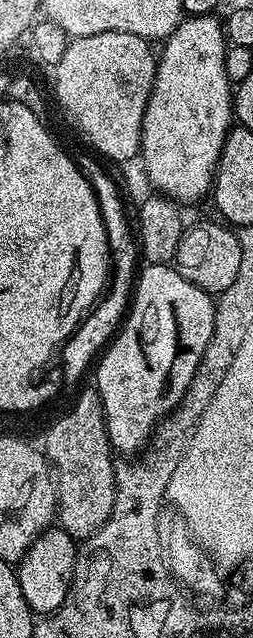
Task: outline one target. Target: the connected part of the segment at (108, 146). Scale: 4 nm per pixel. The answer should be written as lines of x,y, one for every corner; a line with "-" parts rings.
94,33
90,37
72,39
62,61
54,68
56,75
56,99
68,110
68,115
80,126
88,143
100,155
116,163
128,163
140,153
142,117
146,113
146,101
152,92
156,76
157,56
151,51
149,40
134,33

